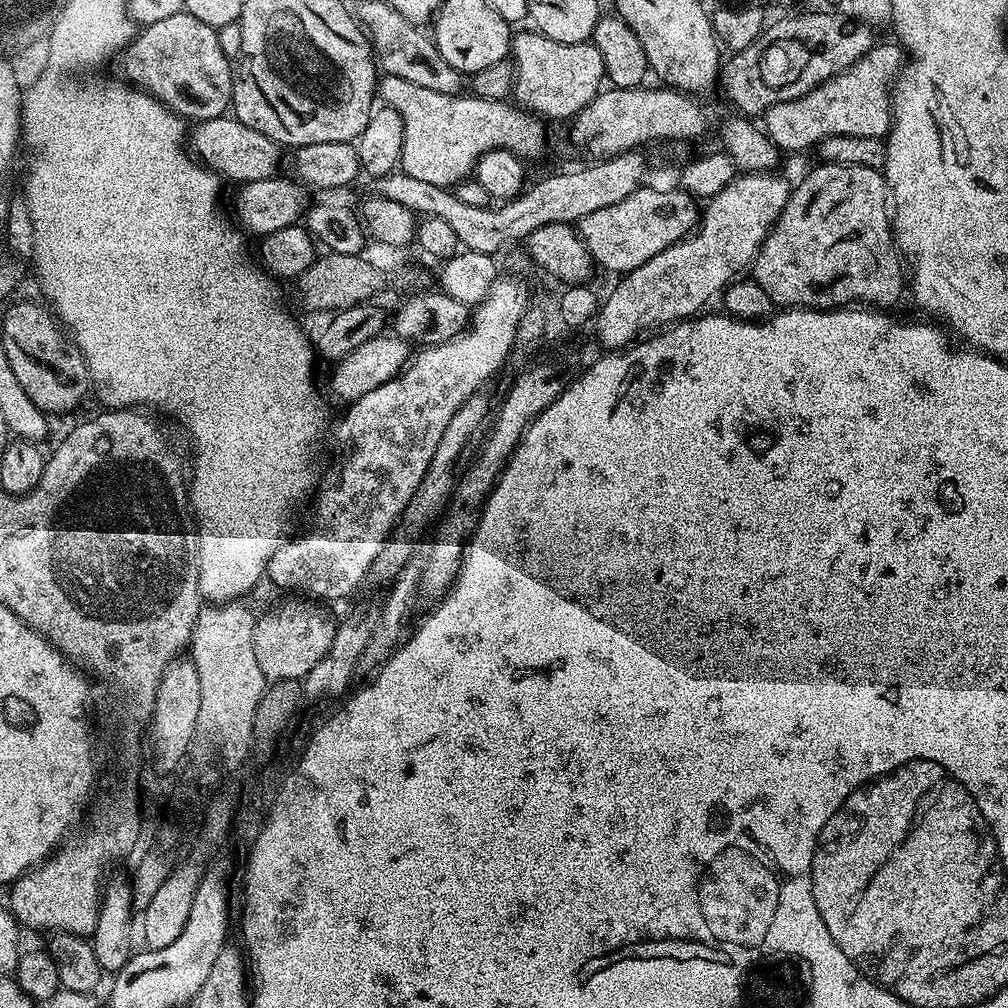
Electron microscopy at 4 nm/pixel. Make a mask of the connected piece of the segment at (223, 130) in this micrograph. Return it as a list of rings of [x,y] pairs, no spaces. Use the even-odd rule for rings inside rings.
[[[225,114],[213,120],[201,120],[195,125],[196,133],[191,133],[190,144],[195,155],[217,176],[236,180],[240,184],[249,184],[262,178],[270,178],[281,171],[281,145],[274,143],[266,134],[258,134],[250,126]]]

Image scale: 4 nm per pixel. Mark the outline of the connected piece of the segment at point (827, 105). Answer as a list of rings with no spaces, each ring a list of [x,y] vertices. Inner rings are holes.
[[[876,42],[867,54],[858,58],[842,73],[832,76],[828,81],[817,85],[805,96],[793,100],[780,100],[771,104],[762,113],[763,131],[777,148],[788,152],[800,152],[803,148],[819,145],[821,140],[831,136],[853,136],[854,138],[881,138],[887,137],[889,128],[892,127],[892,85],[902,71],[906,56],[899,43],[882,44]]]

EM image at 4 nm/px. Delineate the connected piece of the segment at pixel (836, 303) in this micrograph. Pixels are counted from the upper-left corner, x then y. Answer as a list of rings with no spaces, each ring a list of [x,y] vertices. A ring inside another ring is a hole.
[[[820,162],[817,165],[813,172],[801,178],[797,188],[795,185],[789,191],[782,214],[750,263],[751,279],[762,286],[762,290],[770,294],[773,305],[781,309],[827,310],[856,305],[891,309],[891,304],[898,303],[903,292],[905,295],[906,268],[894,247],[890,193],[883,171],[853,164]]]

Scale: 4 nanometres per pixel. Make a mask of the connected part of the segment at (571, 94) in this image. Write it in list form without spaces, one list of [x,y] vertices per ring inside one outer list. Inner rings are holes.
[[[535,30],[517,31],[513,35],[510,63],[514,73],[511,95],[515,103],[548,122],[571,121],[602,91],[606,80],[602,54],[591,42],[554,42],[554,38],[546,38]]]

